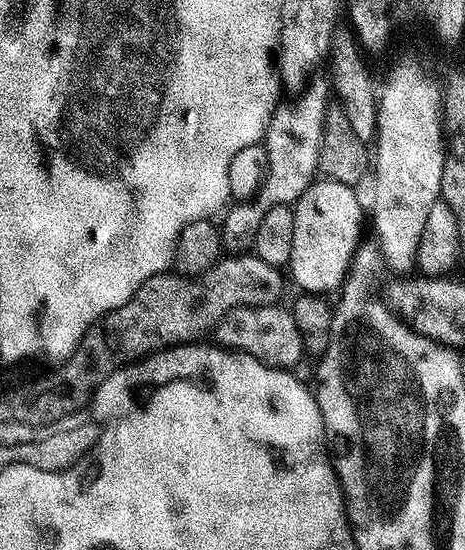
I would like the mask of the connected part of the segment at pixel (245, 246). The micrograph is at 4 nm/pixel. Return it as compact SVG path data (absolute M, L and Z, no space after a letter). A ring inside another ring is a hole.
M313 86L294 106L278 105L263 139L269 154L269 173L265 181L252 198L233 204L237 206L230 205L224 211L225 219L219 222L221 245L230 255L252 251L255 232L259 232L259 220L263 220L266 212L276 206L296 203L314 181L321 165L321 141L327 125L329 94L331 98L330 87L328 90L325 86Z

